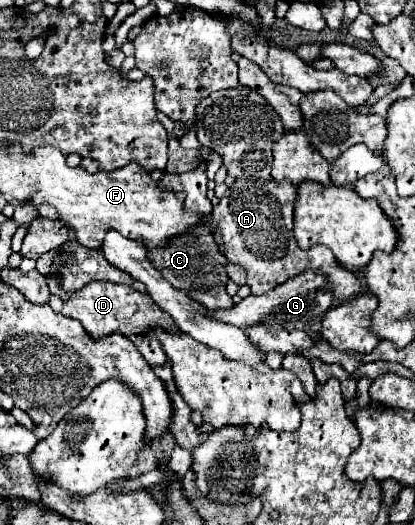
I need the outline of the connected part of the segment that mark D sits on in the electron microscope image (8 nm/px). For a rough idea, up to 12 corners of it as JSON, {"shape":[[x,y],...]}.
{"shape":[[91,282],[61,310],[93,340],[115,332],[155,368],[167,362],[153,330],[183,334],[149,294]]}

